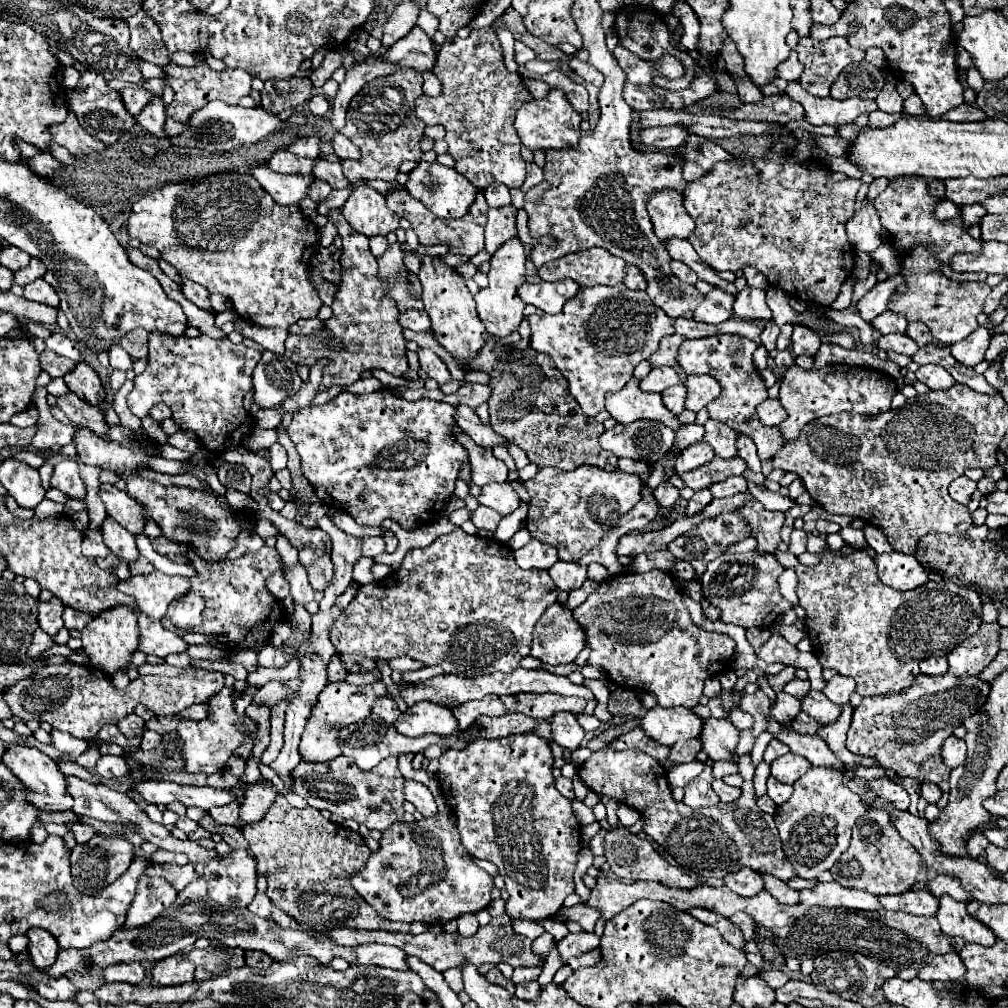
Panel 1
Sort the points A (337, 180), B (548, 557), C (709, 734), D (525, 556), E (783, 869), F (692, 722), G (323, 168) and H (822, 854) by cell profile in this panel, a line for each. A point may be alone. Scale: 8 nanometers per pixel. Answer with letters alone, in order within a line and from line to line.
A G
B D
C
E
F
H

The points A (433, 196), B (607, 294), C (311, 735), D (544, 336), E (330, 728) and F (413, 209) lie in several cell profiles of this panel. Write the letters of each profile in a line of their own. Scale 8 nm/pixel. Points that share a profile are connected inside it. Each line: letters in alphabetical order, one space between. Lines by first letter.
A
B D
C E
F

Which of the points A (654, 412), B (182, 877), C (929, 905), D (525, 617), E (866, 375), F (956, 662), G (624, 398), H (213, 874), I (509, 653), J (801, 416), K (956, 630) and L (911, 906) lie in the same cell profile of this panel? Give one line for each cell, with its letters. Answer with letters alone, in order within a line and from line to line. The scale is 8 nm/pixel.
A G
B
C L
D I
E J
F
H
K

